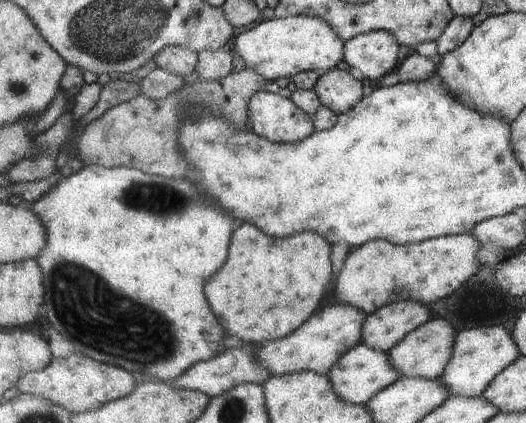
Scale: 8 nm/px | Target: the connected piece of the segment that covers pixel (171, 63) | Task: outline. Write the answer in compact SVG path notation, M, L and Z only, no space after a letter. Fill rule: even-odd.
M178 45L165 48L155 56L154 61L158 68L183 78L183 76L190 76L194 70L197 70L199 54Z

